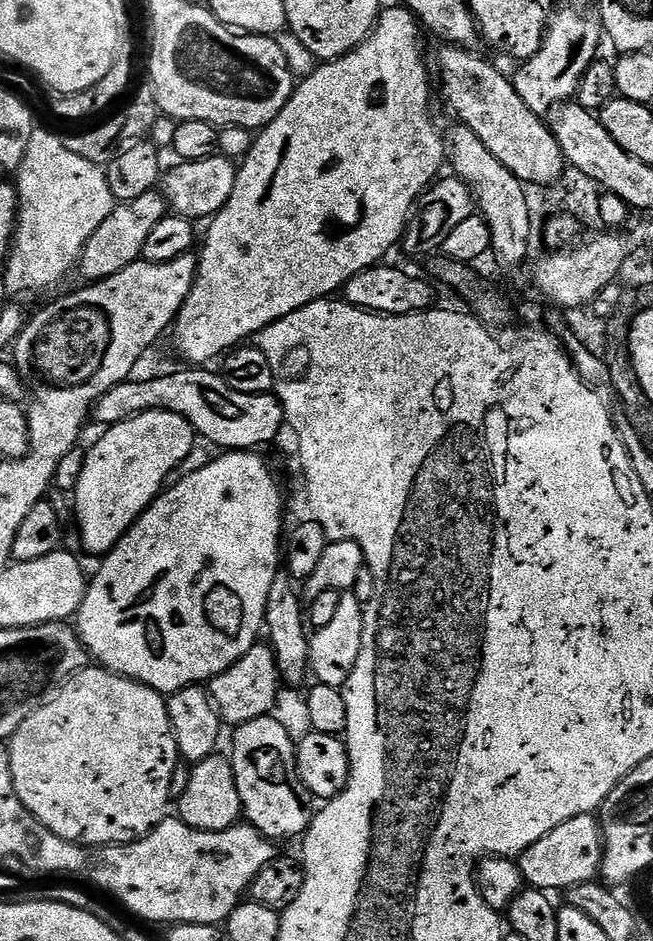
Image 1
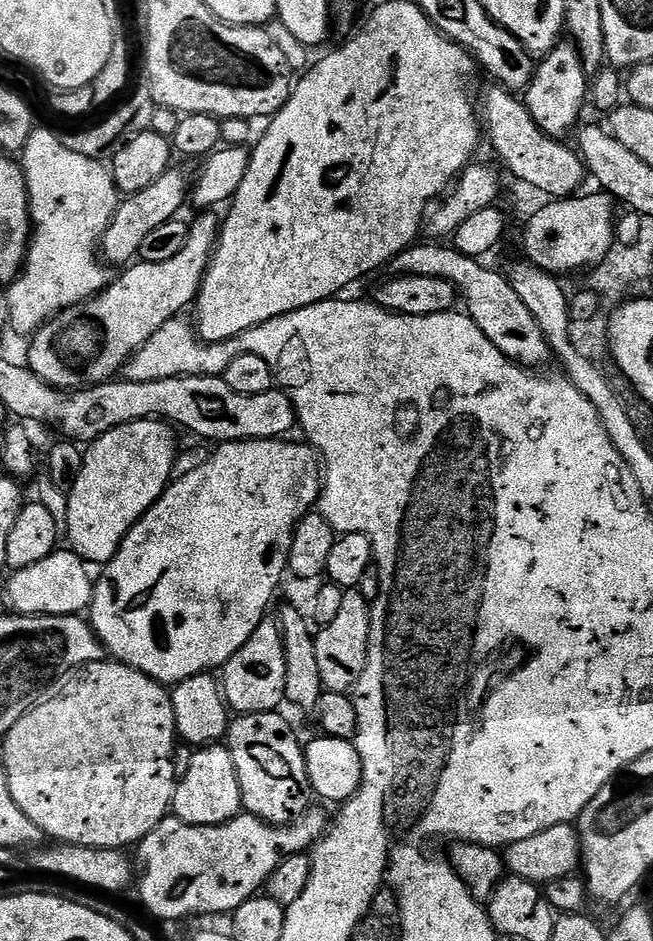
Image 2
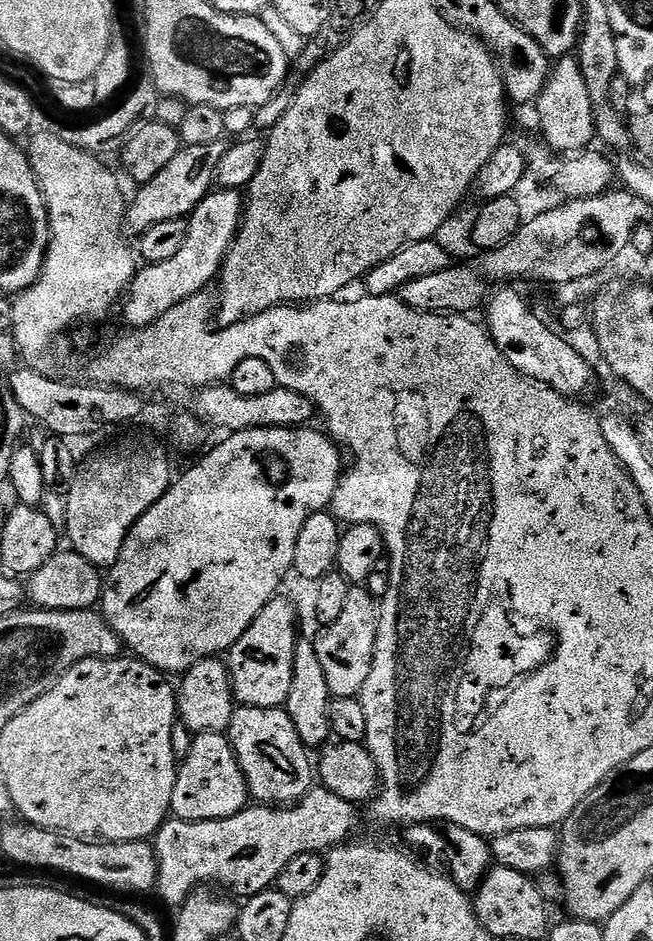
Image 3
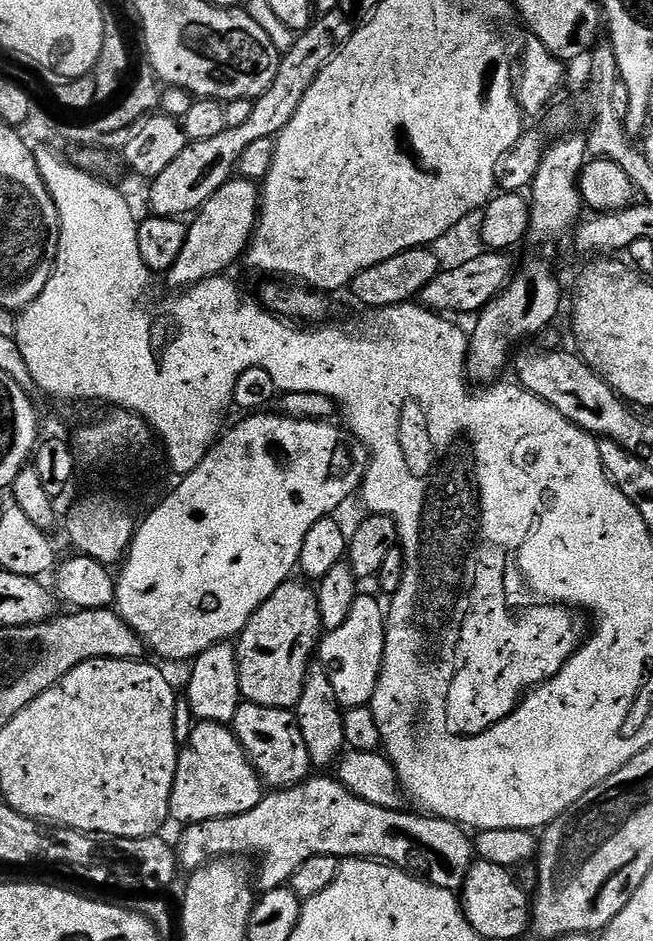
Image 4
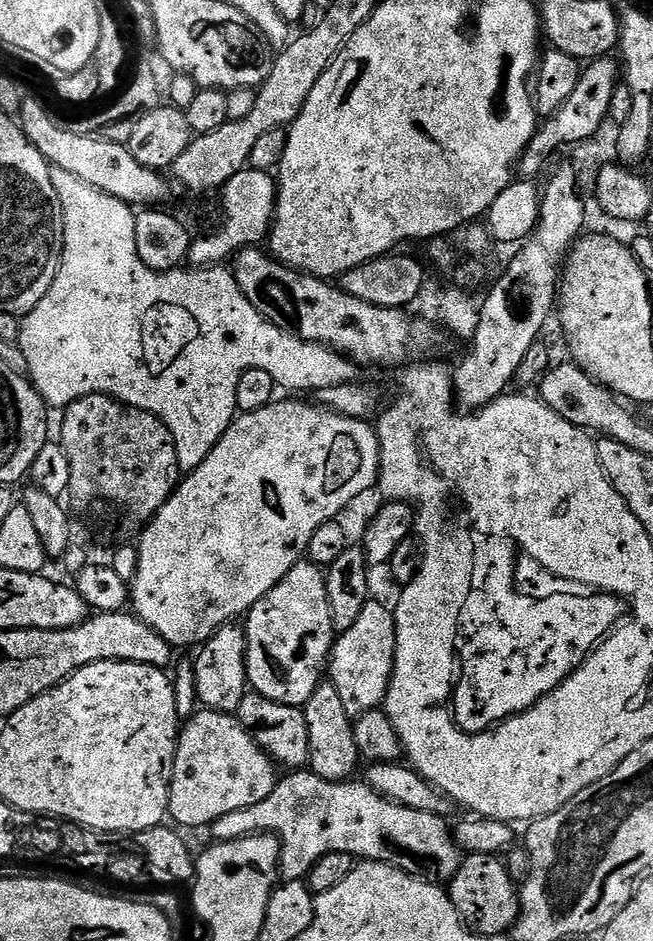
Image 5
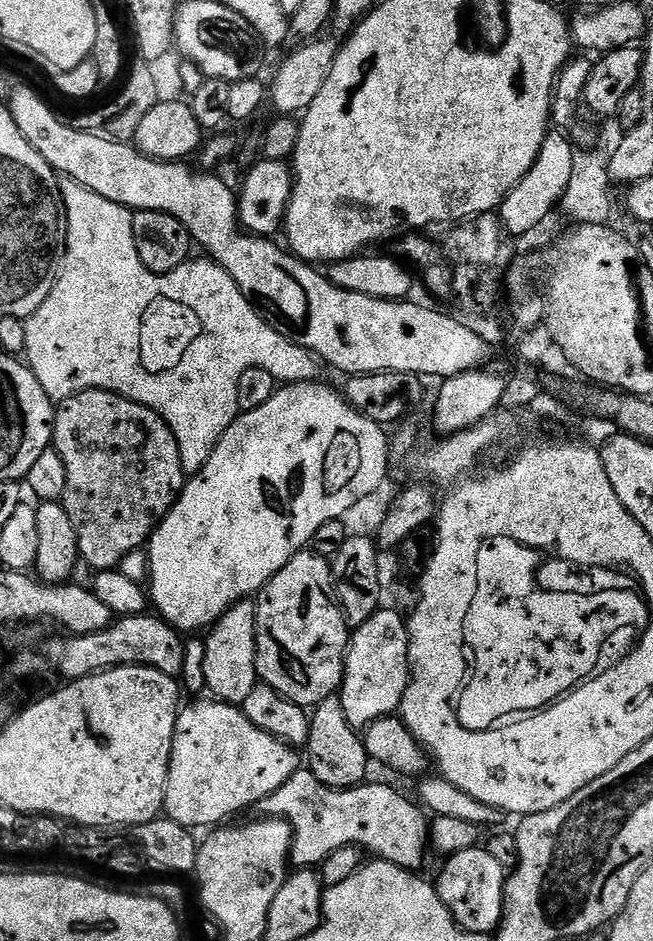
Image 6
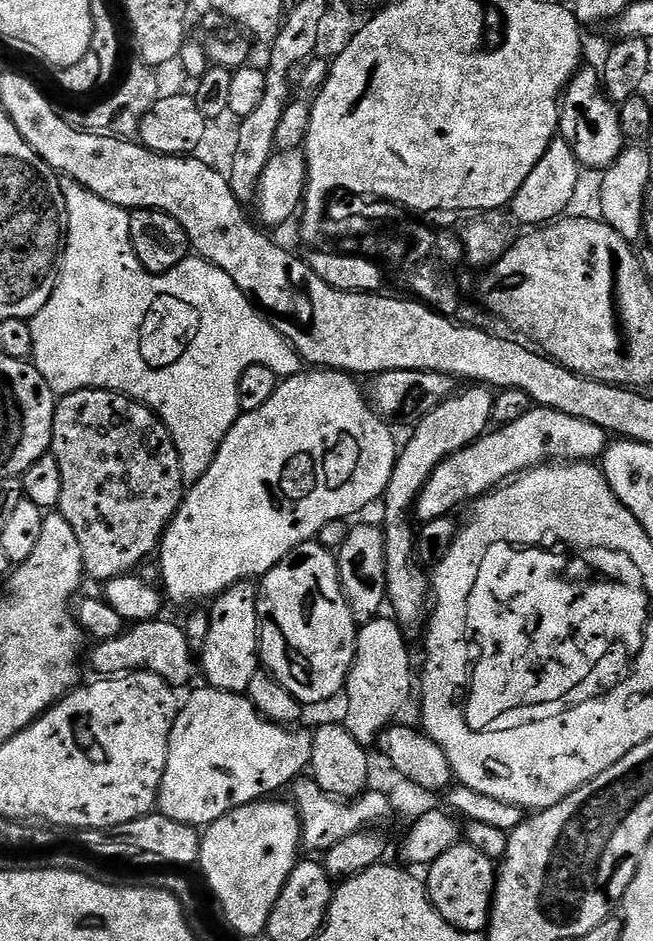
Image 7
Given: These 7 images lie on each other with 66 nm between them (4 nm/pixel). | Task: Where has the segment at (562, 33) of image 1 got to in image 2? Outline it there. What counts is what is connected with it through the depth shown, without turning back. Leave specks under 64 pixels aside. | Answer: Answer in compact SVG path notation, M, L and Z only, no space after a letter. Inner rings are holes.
M560 42L535 65L532 82L523 93L522 99L534 122L547 136L564 138L572 127L575 129L581 123L580 111L584 104L586 108L589 96L590 73L582 64L579 47L571 42Z

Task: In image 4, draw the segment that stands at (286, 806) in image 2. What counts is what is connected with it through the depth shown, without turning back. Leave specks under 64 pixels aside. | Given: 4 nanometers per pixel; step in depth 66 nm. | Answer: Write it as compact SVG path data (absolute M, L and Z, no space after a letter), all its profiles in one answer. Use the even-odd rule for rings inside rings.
M244 702L234 714L230 727L243 746L244 753L256 767L261 781L269 789L292 788L309 779L313 766L306 750L306 738L302 738L302 730L296 721L295 711Z

